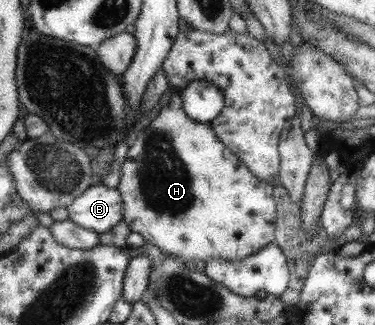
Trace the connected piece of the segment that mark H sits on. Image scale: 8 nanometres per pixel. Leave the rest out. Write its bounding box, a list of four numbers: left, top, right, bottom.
[119,92,274,264]

